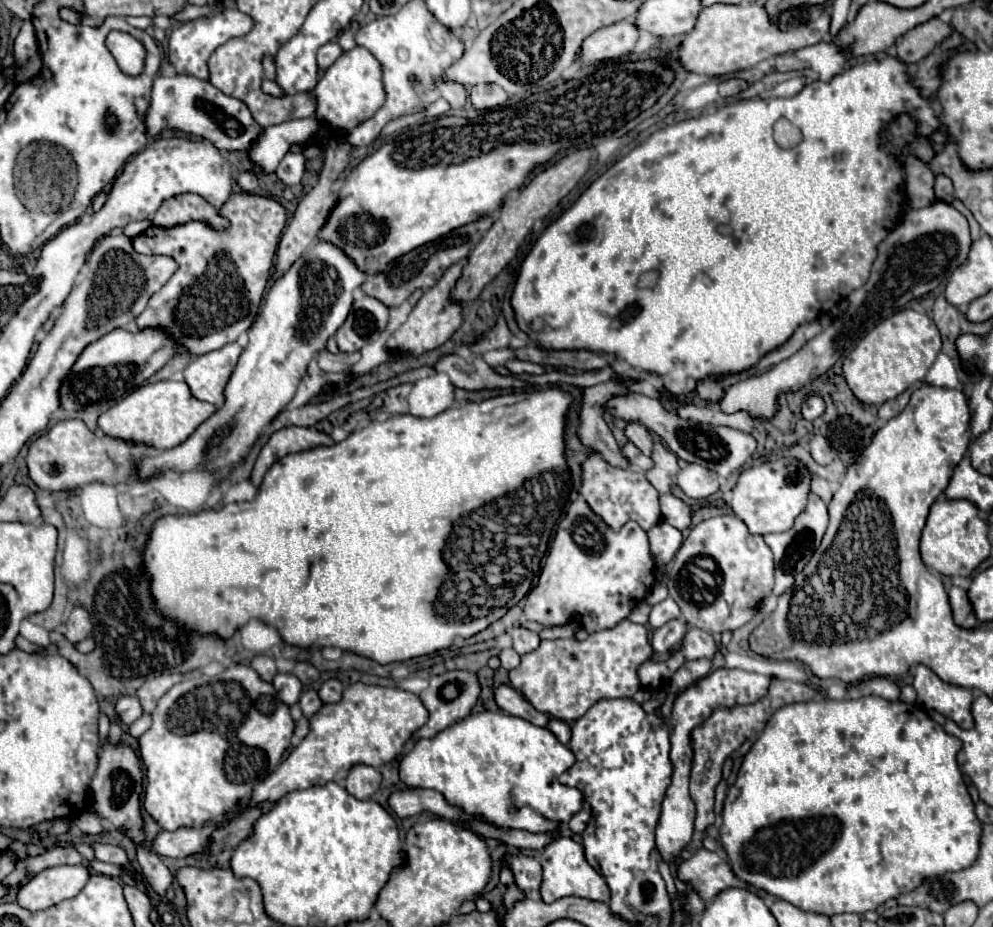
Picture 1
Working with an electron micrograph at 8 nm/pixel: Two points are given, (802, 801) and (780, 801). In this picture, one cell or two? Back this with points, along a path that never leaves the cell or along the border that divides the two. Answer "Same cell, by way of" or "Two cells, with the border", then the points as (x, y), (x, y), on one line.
Same cell, by way of (791, 803)

